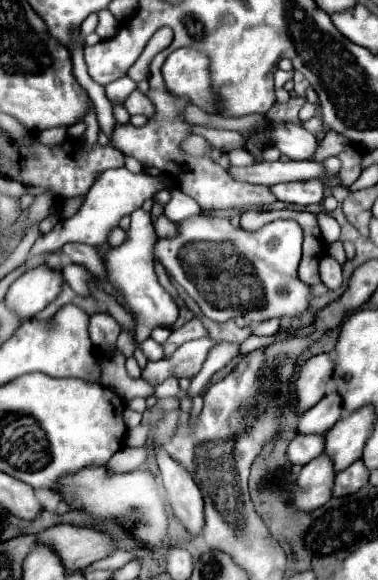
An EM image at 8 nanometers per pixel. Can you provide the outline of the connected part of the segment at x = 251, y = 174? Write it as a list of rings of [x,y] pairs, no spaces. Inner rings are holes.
[[[259,162],[247,168],[235,168],[231,166],[229,172],[235,180],[251,182],[251,184],[265,184],[275,186],[281,182],[305,182],[305,180],[321,180],[327,188],[341,186],[339,174],[329,174],[323,166],[323,162]]]

